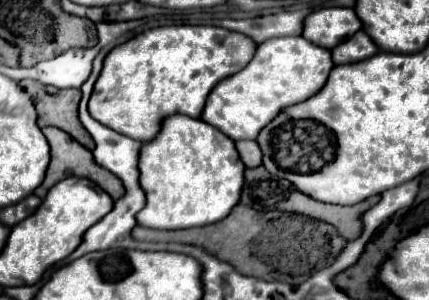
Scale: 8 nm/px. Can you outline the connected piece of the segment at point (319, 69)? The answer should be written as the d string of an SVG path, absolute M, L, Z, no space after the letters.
M284 36L284 38L270 38L262 44L258 44L254 58L236 74L228 76L226 80L218 82L214 90L206 98L206 106L202 110L202 120L224 132L228 138L236 140L254 140L258 132L286 106L298 104L300 100L308 100L314 96L328 80L330 70L334 68L334 62L330 60L330 50L318 48L316 44L310 44L302 36Z

